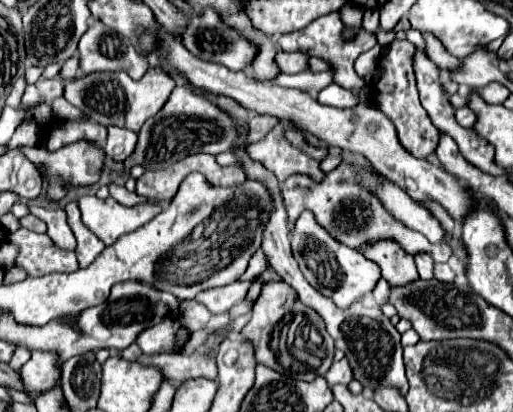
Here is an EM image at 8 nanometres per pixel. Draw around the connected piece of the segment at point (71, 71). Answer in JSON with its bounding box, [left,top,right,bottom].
[60,57,79,81]

